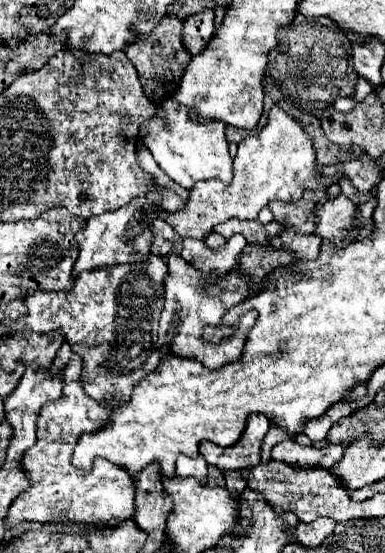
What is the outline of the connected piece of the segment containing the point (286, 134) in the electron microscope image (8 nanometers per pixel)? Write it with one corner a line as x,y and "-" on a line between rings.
273,105
267,125
239,143
233,181
229,185
223,185
221,181
197,183
191,189
187,205
177,213
163,211
161,219
165,219
181,237
205,239
217,223
231,217
255,219
271,199
295,201
305,189
323,189
323,175
317,171
313,141
291,115

